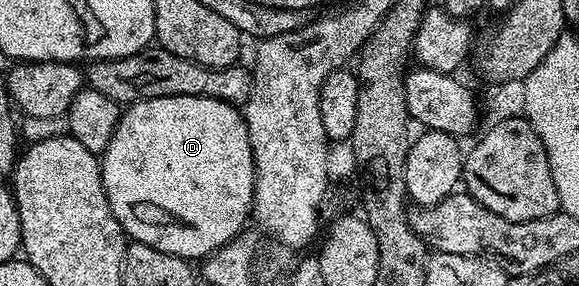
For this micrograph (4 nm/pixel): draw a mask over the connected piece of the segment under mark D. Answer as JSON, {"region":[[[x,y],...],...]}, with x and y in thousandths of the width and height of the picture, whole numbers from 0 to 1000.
{"region":[[[287,336],[285,343],[247,343],[242,357],[230,357],[209,395],[204,434],[197,448],[197,476],[190,476],[190,503],[181,517],[173,552],[176,643],[187,689],[190,727],[211,783],[216,822],[228,846],[244,846],[259,867],[273,867],[273,881],[299,888],[320,909],[351,909],[368,888],[377,867],[406,832],[423,801],[435,741],[435,675],[442,640],[442,563],[432,517],[428,437],[421,427],[421,402],[409,374],[383,350],[370,350],[356,336]]]}

